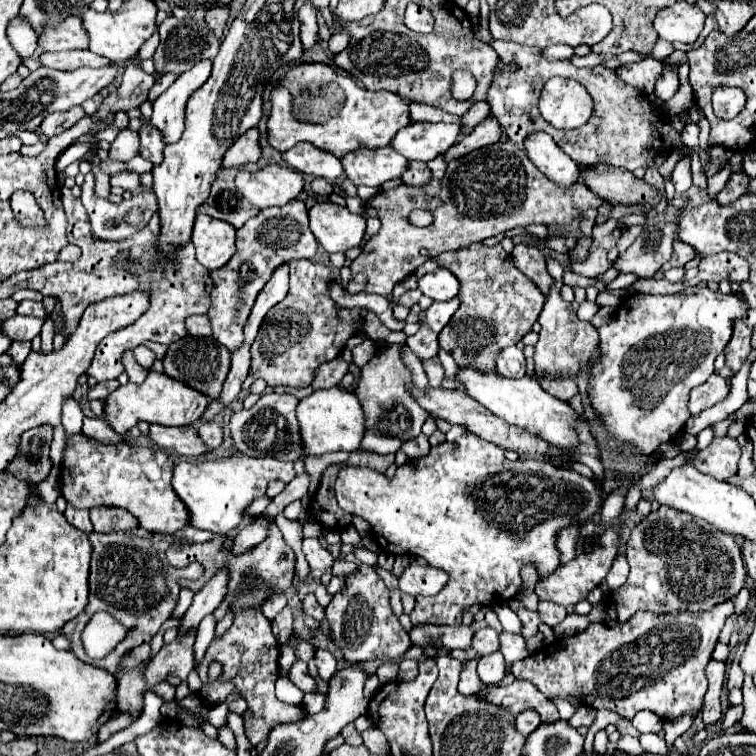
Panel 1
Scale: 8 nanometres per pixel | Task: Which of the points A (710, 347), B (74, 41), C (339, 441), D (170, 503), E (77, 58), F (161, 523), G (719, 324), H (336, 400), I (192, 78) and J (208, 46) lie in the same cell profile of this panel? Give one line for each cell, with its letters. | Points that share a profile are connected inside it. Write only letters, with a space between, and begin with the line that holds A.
A G
B
C H
D F
E
I
J

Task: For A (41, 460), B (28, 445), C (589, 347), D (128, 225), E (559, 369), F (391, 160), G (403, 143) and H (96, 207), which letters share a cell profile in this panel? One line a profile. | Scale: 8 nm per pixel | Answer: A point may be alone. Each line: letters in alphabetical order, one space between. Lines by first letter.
A B
C E
D H
F
G

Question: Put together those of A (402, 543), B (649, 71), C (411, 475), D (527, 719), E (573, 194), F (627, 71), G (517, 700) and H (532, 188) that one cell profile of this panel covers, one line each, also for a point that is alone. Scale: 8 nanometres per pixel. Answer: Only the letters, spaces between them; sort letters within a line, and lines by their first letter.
A C
B F
D
E H
G

